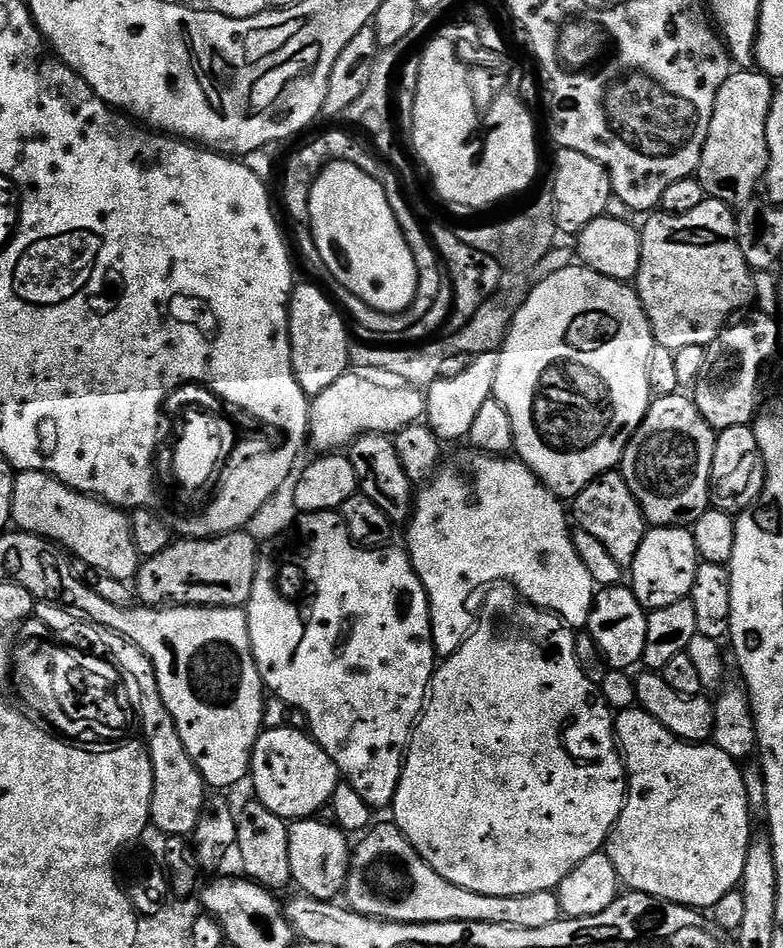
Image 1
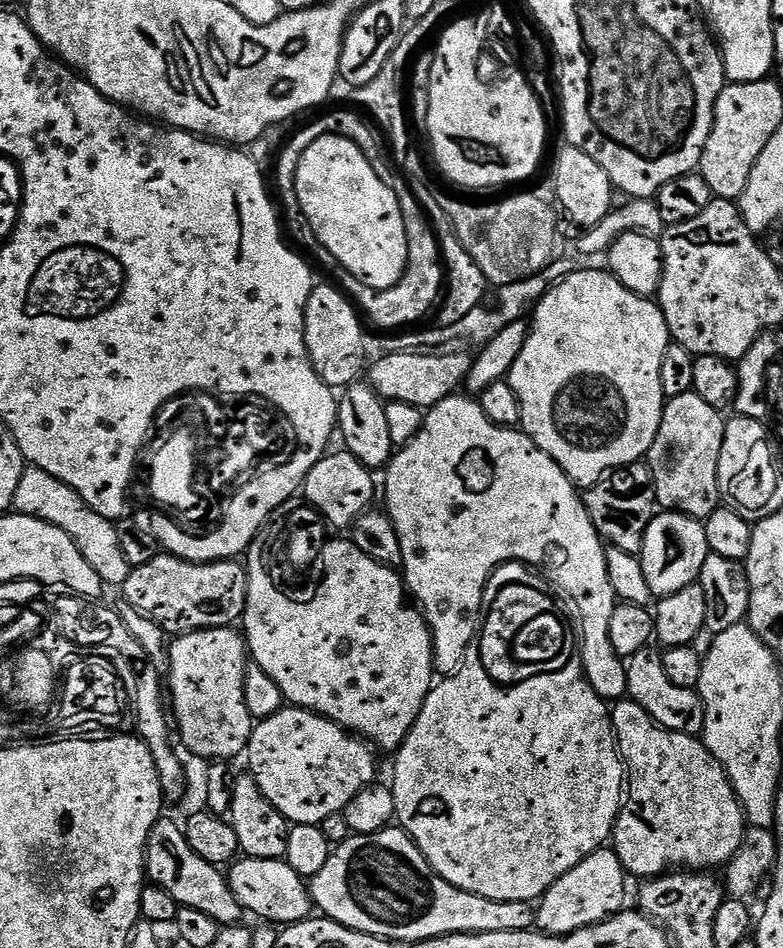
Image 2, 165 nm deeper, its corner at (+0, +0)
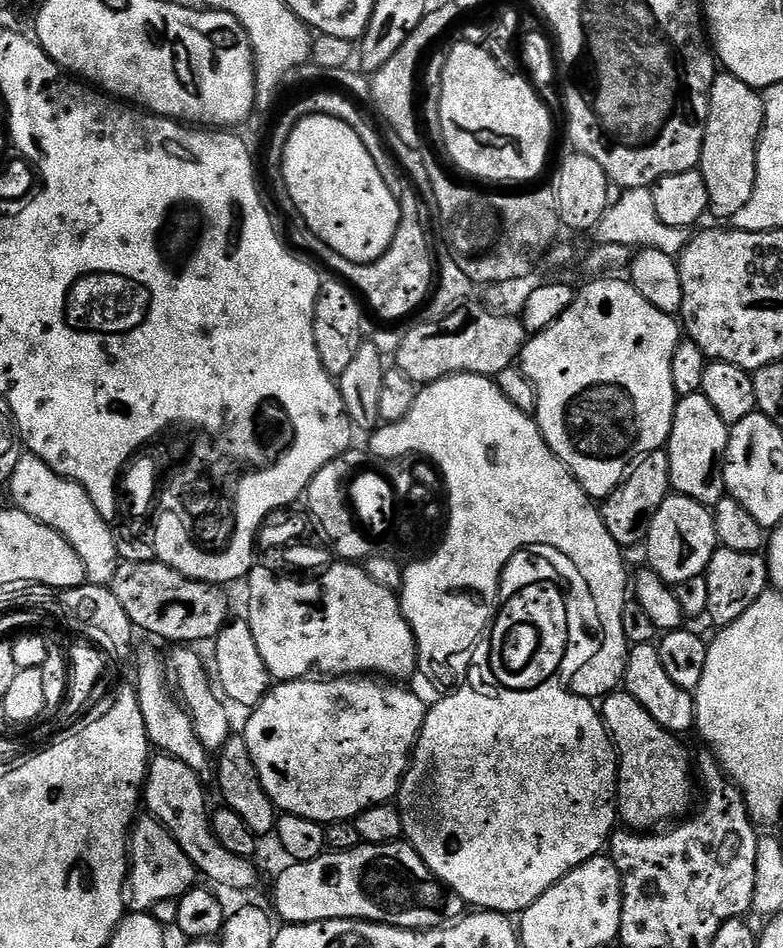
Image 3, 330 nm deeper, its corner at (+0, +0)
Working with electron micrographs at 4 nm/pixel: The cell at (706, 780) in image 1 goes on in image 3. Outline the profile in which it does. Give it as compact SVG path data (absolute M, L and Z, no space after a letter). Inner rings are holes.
M617 690L603 697L599 710L618 757L616 811L619 819L623 823L625 820L628 823L625 825L632 830L656 830L683 817L693 807L692 780L694 784L694 764L688 761L688 752L680 741L683 739L658 726L626 691Z

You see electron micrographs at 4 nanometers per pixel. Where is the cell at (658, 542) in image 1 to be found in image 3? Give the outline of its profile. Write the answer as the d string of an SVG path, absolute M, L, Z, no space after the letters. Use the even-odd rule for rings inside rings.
M670 494L662 502L662 506L658 506L658 514L654 514L648 527L647 563L668 584L675 586L690 578L702 576L717 547L712 513L705 505L689 496Z

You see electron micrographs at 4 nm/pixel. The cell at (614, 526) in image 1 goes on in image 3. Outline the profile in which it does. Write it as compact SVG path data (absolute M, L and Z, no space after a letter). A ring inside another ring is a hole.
M667 451L652 452L644 457L625 475L624 480L609 496L603 497L599 505L600 517L614 538L621 546L627 544L643 545L648 538L648 527L658 514L658 506L670 495L672 479L670 478L670 458Z

